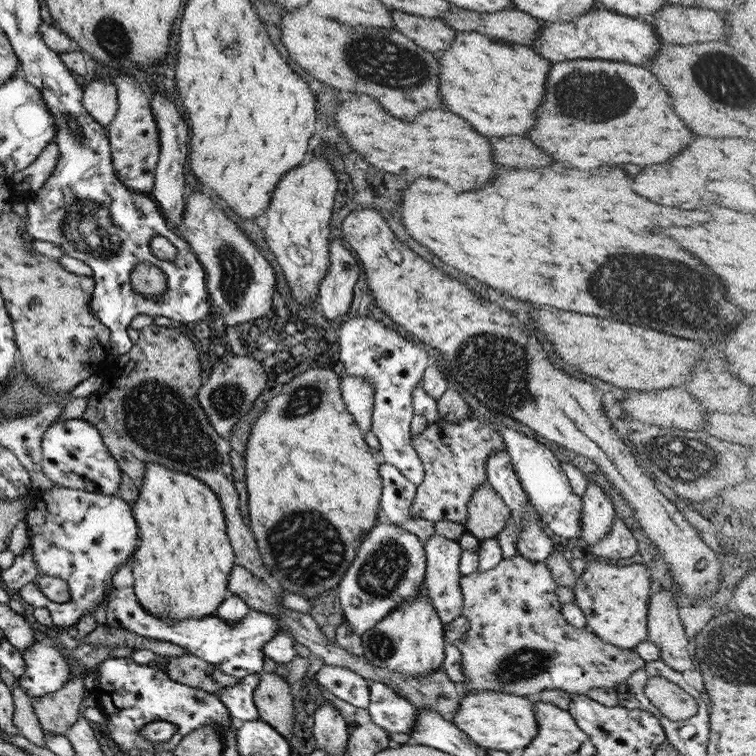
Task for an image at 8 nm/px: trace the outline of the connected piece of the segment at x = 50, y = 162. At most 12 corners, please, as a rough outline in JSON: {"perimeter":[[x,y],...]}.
{"perimeter":[[52,141],[31,164],[5,178],[10,194],[31,200],[54,171],[58,150]]}

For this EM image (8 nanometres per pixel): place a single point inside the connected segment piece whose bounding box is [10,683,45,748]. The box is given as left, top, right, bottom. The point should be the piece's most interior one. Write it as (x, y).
(24, 719)

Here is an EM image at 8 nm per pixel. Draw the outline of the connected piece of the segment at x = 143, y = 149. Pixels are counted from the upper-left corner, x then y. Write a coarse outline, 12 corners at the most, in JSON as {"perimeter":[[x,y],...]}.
{"perimeter":[[133,75],[115,80],[107,126],[119,182],[149,194],[158,132]]}

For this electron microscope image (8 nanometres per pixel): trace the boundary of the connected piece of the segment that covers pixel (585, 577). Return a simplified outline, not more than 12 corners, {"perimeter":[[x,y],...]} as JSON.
{"perimeter":[[587,561],[571,588],[585,626],[633,649],[646,639],[649,572]]}

